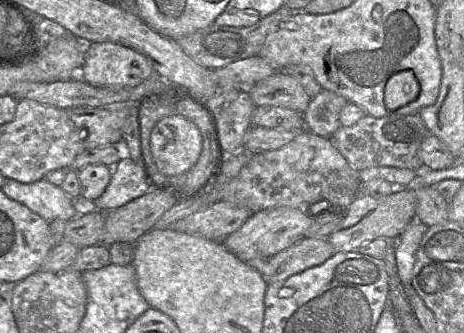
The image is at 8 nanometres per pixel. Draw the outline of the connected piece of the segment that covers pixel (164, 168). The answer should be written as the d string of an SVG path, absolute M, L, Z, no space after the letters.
M177 115L160 119L151 130L149 143L158 171L167 176L189 170L202 149L202 138L196 125Z

